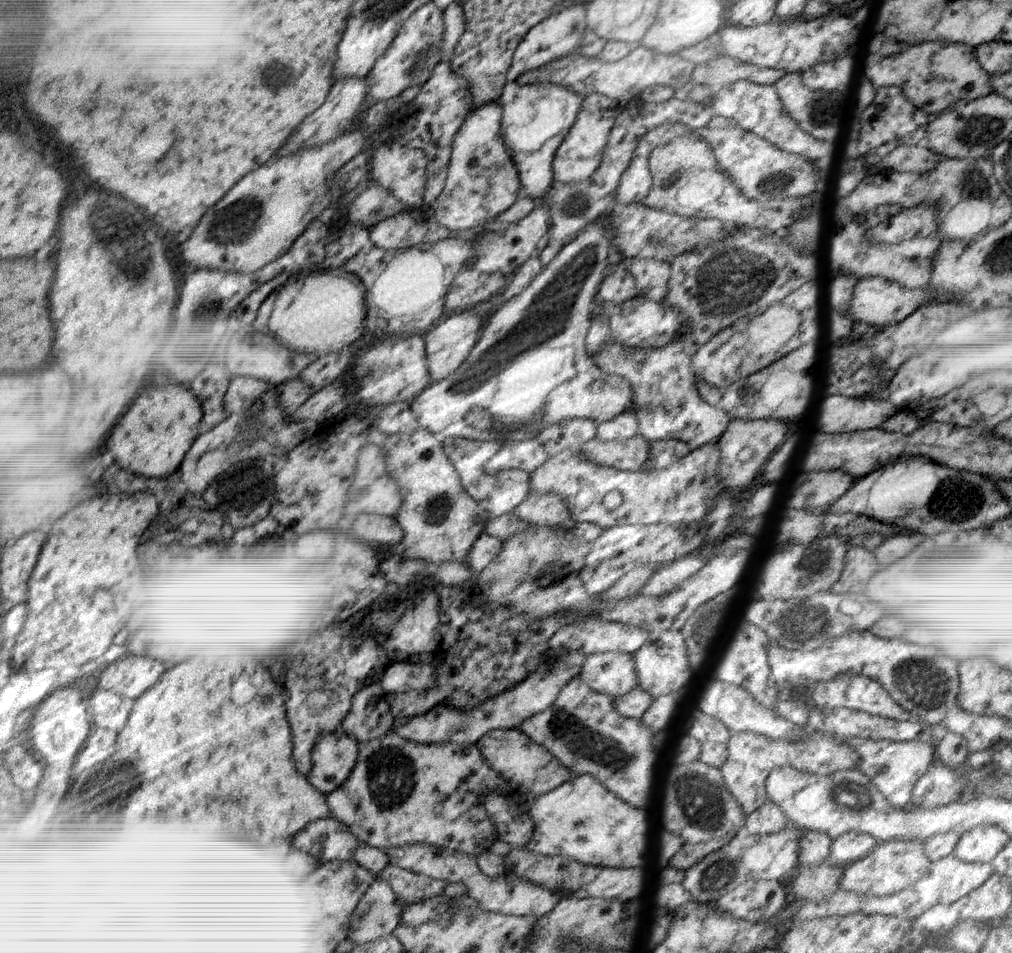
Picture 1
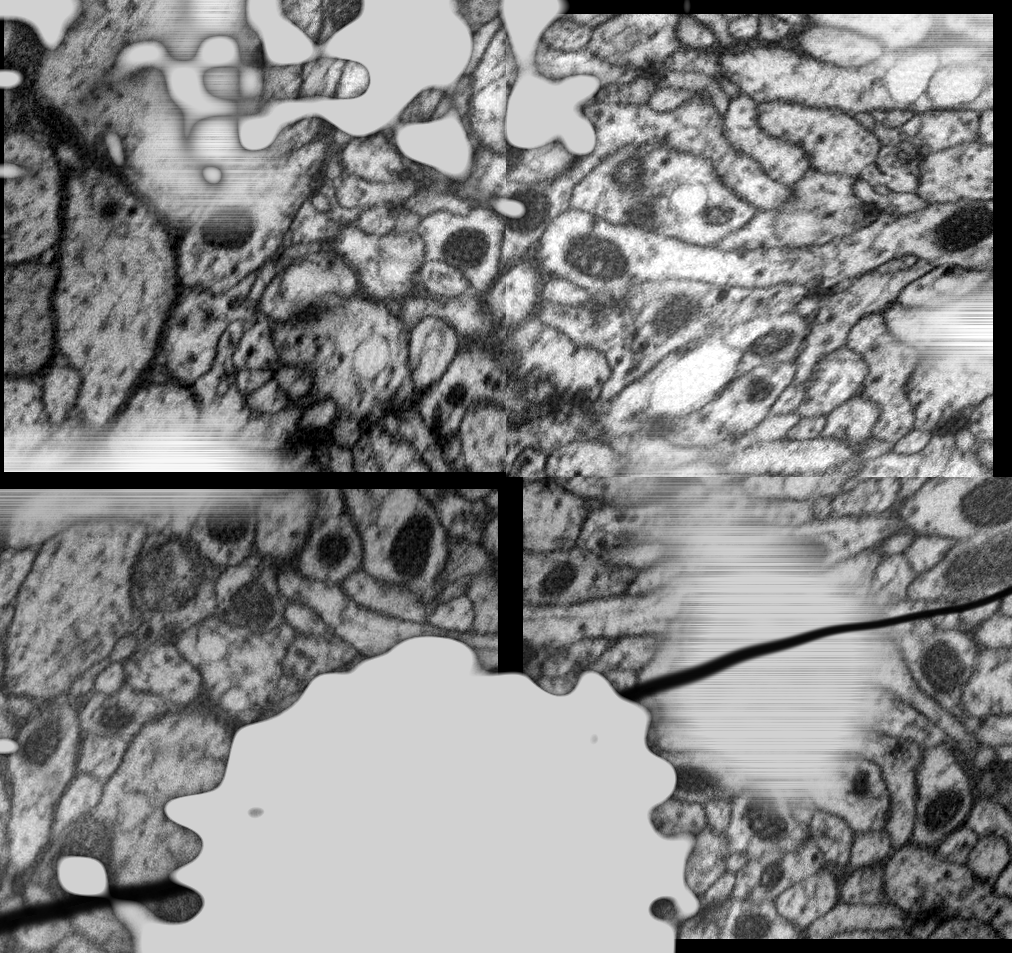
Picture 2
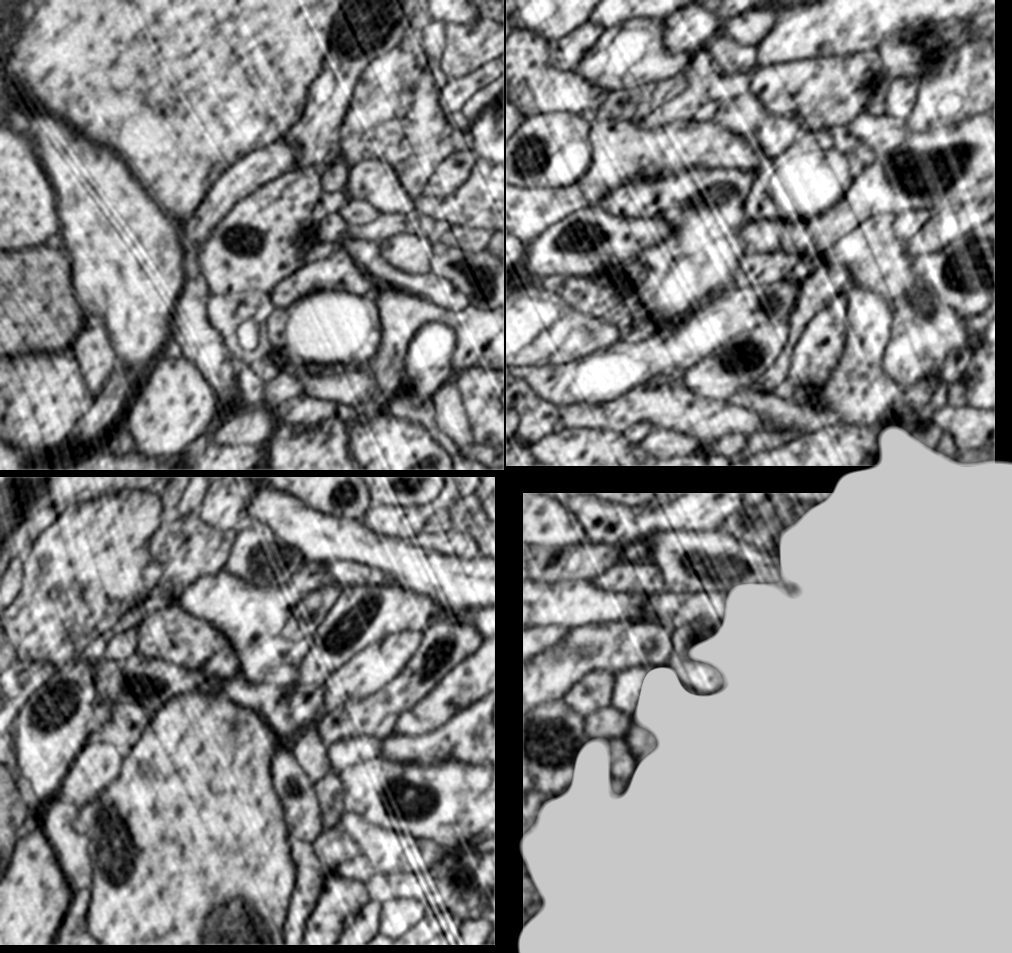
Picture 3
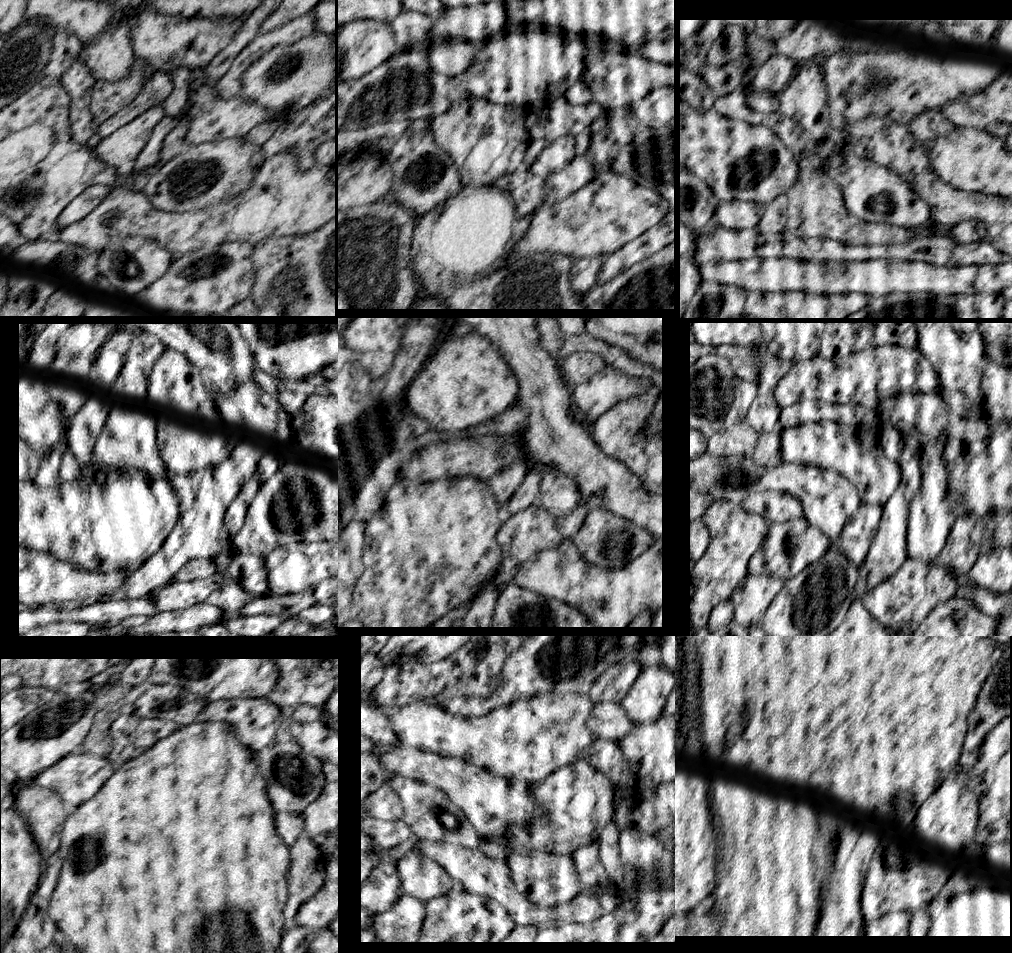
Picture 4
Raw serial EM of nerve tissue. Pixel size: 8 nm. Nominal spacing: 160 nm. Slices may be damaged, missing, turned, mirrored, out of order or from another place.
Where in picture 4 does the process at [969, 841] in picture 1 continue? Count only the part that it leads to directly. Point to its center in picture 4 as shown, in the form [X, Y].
[998, 572]

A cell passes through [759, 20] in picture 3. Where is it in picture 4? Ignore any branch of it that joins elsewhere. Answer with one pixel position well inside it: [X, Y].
[451, 60]

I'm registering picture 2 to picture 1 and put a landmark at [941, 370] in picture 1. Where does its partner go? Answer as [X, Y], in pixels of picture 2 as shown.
[964, 393]

